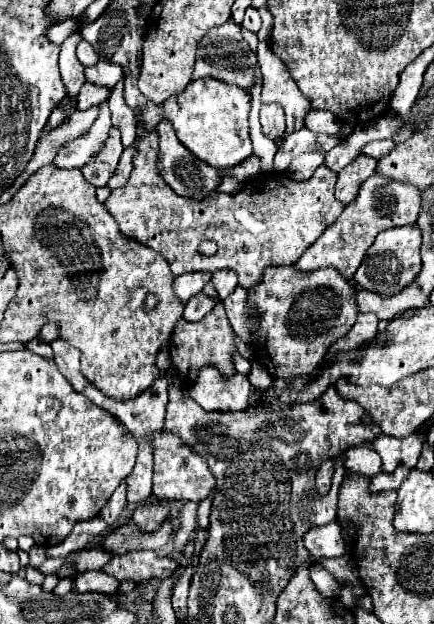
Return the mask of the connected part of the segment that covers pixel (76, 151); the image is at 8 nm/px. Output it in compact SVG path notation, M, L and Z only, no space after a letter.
M103 103L101 113L97 121L93 123L93 127L85 135L69 141L69 147L57 153L53 163L57 163L61 169L73 169L73 167L81 169L103 149L109 137L109 131L111 131L111 113L109 113L107 103Z

